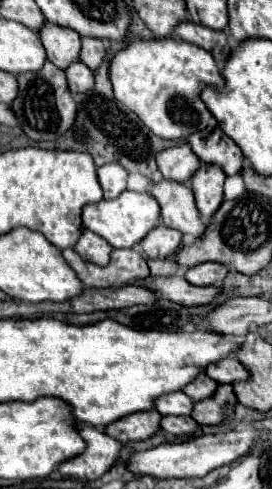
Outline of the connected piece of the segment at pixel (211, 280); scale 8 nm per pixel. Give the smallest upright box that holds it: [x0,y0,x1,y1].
[185,262,229,286]

